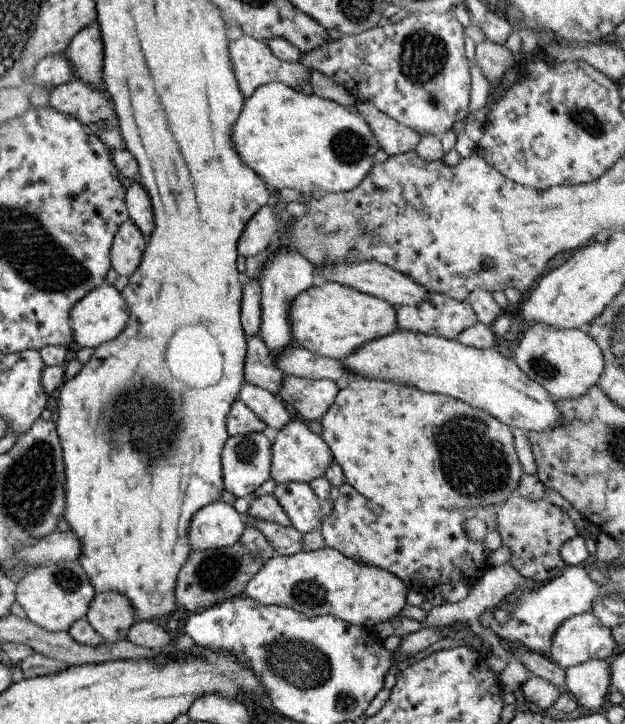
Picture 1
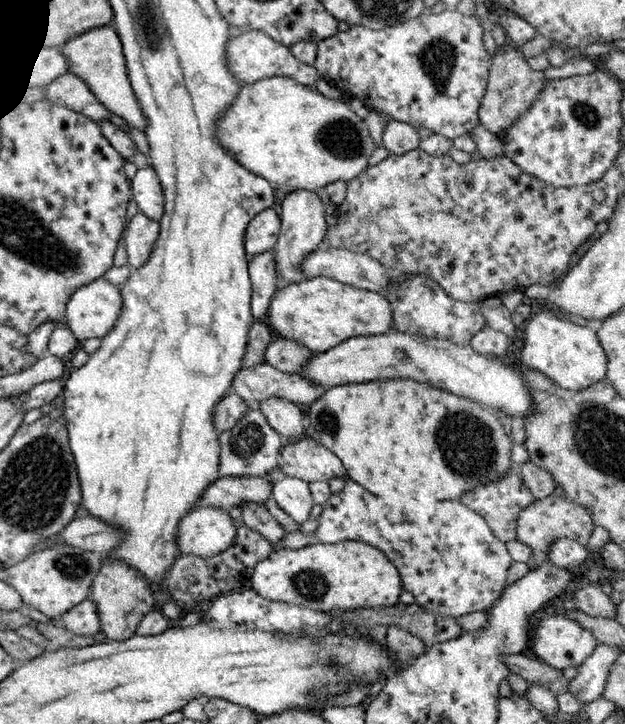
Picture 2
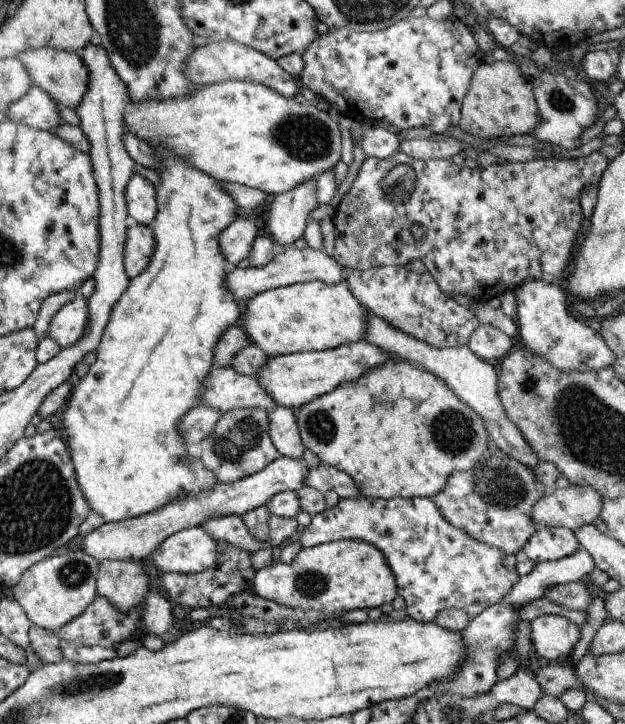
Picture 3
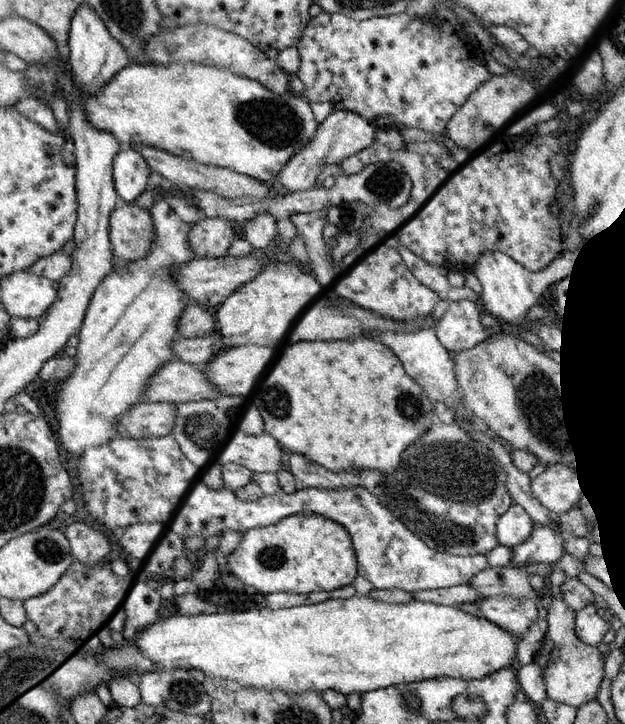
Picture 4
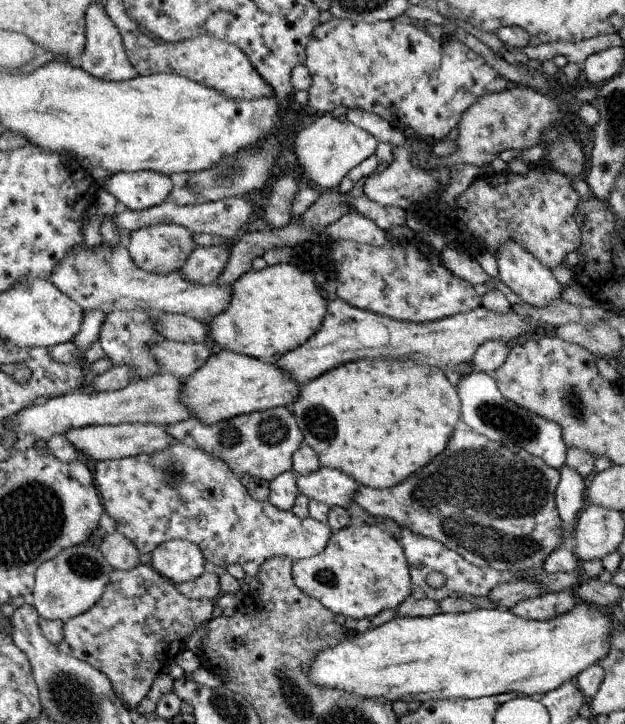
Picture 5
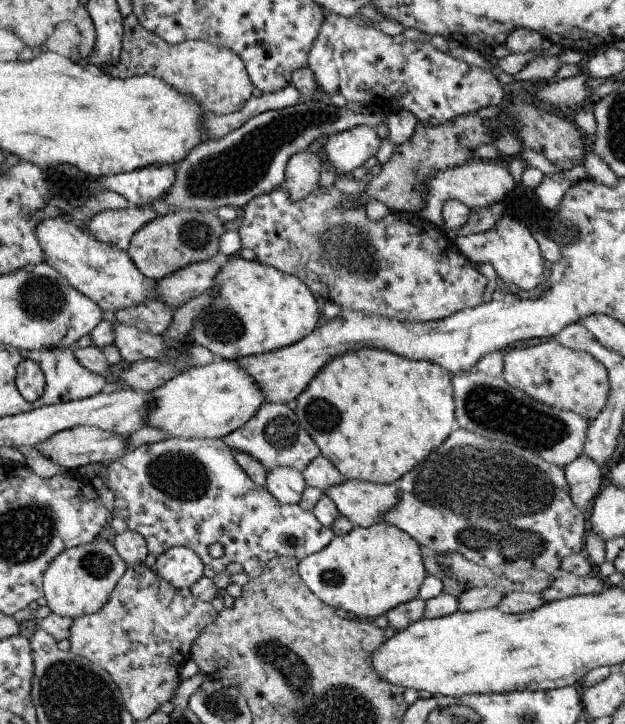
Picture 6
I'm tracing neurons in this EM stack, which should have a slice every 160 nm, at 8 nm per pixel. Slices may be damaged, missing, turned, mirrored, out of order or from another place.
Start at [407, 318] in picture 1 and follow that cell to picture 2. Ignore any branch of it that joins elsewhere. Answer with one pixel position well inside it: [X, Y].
[419, 306]

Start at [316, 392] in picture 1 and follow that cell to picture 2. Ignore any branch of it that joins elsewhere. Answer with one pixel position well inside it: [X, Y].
[262, 382]

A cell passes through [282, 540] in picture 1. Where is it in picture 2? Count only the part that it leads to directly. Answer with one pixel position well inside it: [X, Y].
[255, 517]

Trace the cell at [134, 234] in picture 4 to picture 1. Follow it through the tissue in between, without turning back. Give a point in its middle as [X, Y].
[127, 246]

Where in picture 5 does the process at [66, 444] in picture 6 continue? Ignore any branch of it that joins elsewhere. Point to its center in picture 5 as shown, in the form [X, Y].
[99, 442]

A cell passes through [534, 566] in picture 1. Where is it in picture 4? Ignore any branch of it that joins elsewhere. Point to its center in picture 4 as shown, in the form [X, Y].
[559, 489]

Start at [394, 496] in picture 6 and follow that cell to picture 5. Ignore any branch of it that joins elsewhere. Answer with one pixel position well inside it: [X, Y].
[327, 485]

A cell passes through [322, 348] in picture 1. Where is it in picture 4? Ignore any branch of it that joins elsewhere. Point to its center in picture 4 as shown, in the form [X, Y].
[282, 307]

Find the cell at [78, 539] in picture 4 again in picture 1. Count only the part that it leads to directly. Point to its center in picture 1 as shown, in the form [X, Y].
[111, 614]

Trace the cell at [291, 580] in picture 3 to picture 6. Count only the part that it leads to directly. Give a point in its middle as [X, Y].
[371, 569]

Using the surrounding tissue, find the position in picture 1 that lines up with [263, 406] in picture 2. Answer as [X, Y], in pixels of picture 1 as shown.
[257, 412]

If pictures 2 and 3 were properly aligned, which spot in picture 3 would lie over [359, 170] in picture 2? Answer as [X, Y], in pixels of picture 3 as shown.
[346, 174]

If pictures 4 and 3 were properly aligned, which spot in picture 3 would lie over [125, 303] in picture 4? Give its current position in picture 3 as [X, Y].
[144, 321]

